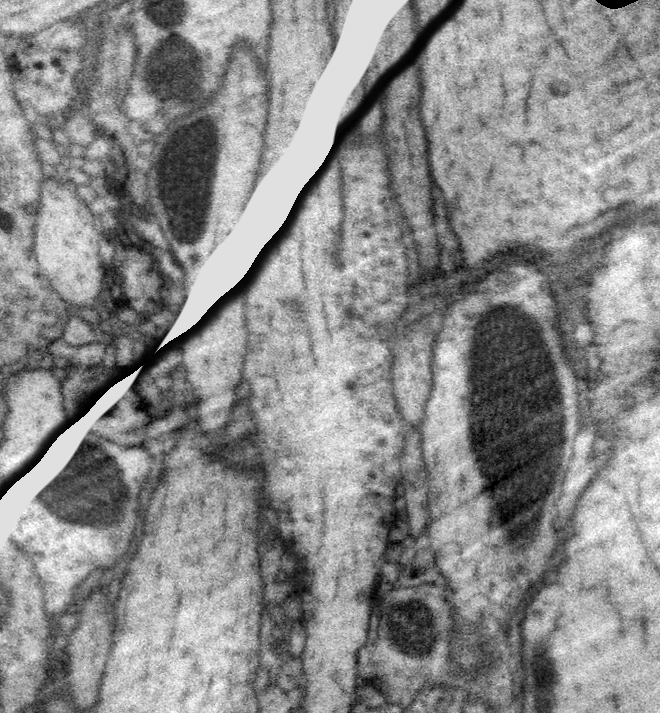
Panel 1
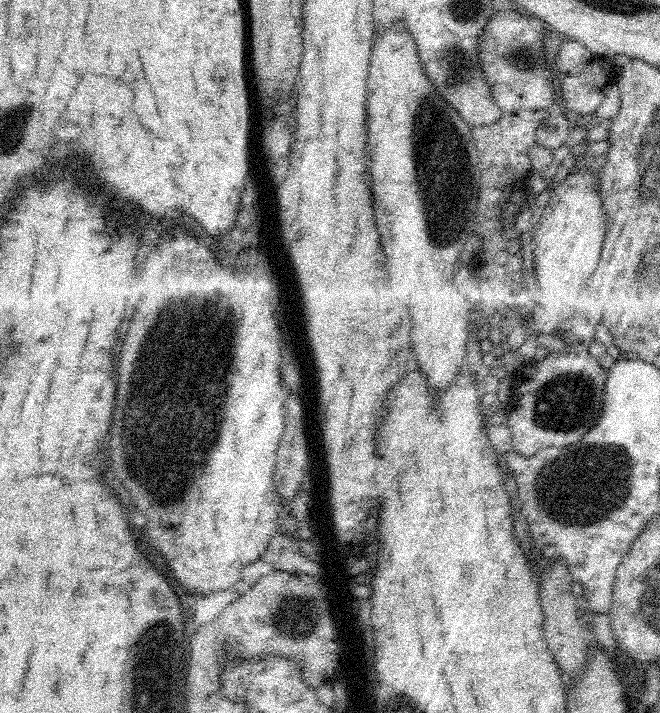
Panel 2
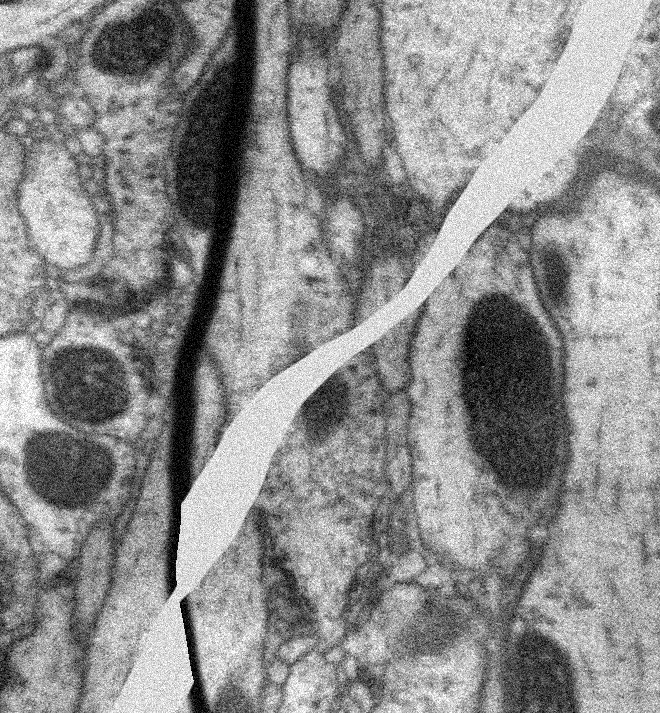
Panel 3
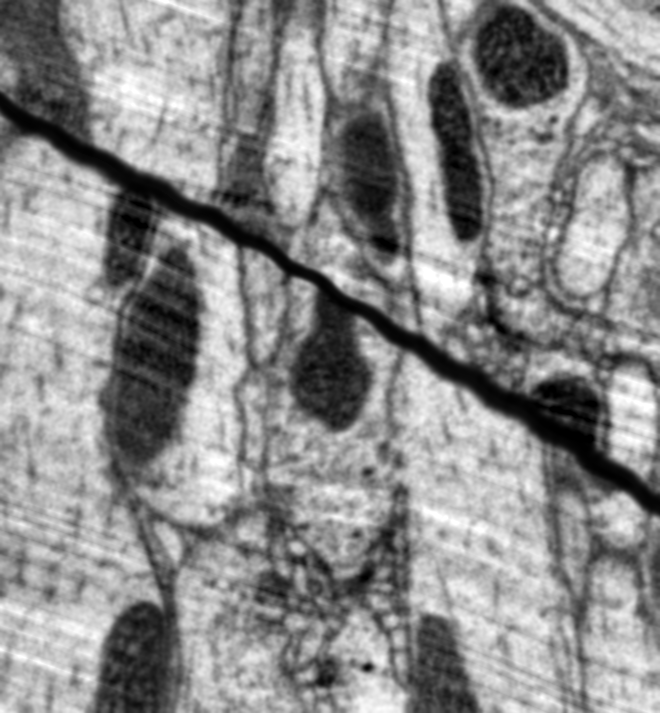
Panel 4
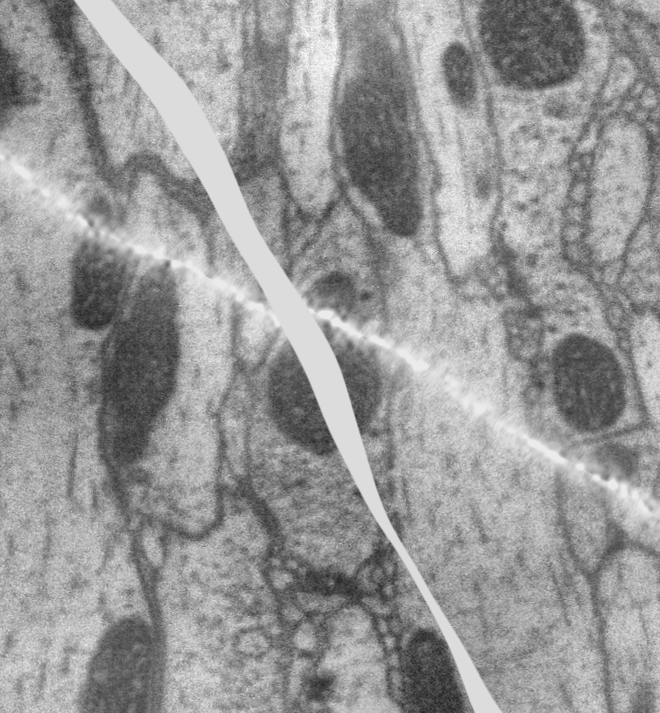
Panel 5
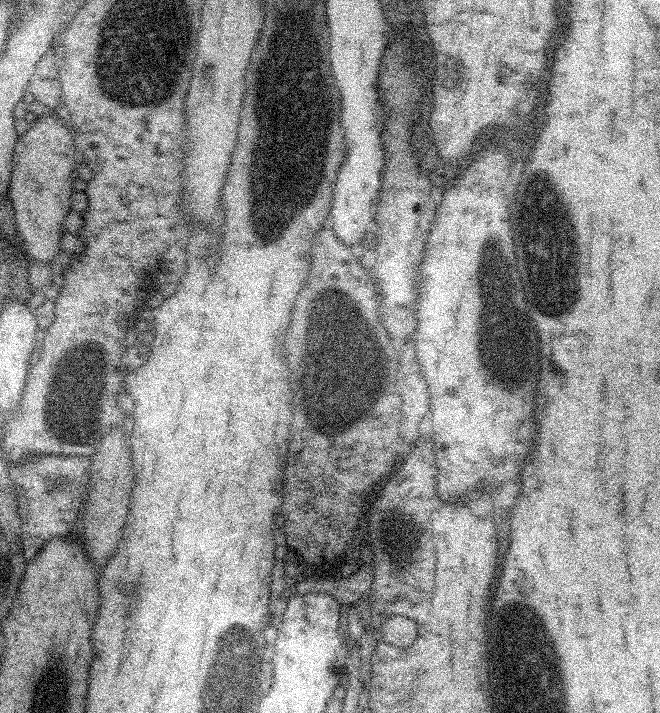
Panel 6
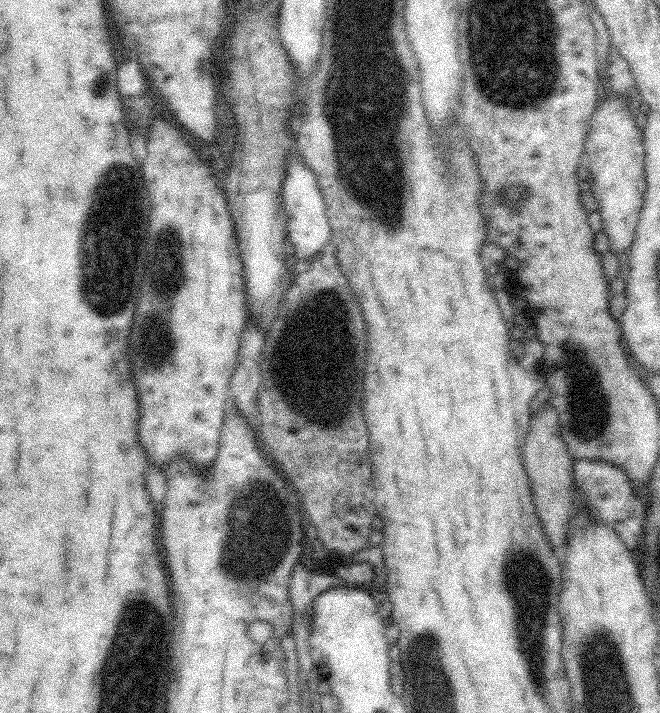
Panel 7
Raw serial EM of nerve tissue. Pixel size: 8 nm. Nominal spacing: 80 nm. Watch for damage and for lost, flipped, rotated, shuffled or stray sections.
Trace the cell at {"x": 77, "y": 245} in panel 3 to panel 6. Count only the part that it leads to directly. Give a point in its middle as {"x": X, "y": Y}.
{"x": 40, "y": 188}

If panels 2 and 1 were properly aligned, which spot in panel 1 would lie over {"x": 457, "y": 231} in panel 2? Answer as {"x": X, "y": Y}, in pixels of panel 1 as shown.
{"x": 170, "y": 227}

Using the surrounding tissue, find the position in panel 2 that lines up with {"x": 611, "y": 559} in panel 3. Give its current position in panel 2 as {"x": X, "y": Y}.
{"x": 82, "y": 541}

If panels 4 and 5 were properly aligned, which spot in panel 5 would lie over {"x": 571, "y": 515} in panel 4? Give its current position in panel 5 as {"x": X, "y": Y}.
{"x": 587, "y": 526}

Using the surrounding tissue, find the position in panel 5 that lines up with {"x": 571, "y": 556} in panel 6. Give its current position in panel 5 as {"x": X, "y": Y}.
{"x": 79, "y": 569}

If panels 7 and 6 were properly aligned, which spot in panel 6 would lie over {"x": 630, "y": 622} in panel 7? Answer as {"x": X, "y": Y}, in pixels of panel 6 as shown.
{"x": 29, "y": 622}

